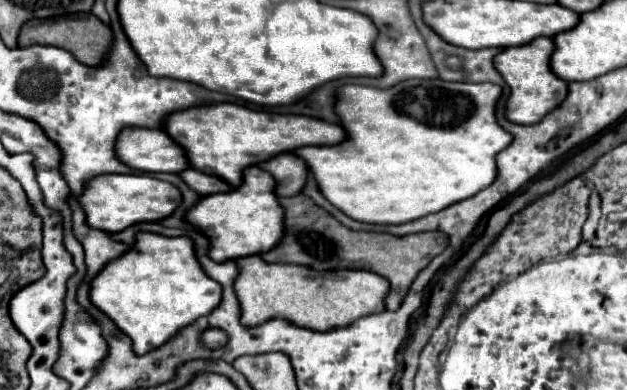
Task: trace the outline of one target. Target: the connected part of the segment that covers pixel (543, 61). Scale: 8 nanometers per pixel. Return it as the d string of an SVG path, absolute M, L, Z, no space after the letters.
M537 38L531 46L519 48L505 48L493 60L497 72L507 82L511 94L505 102L505 118L515 124L537 124L543 120L545 114L555 110L563 98L567 96L567 82L557 78L549 68L549 58L553 54L553 40L551 38Z

